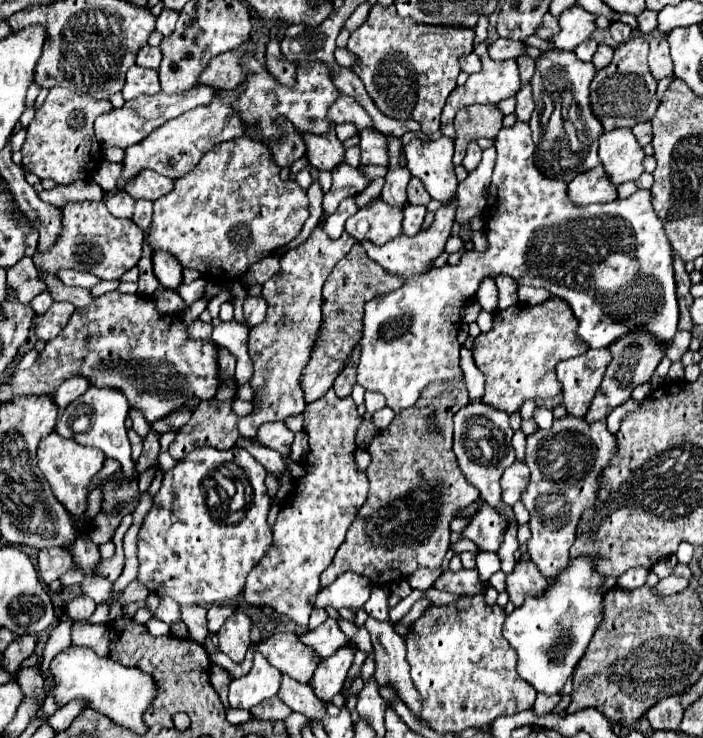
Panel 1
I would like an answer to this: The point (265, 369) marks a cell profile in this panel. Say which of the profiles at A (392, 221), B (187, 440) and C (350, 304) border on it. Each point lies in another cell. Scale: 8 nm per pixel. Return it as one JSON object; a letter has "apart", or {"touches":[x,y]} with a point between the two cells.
{"A":{"touches":[351,235]},"B":{"touches":[237,427]},"C":{"touches":[321,324]}}

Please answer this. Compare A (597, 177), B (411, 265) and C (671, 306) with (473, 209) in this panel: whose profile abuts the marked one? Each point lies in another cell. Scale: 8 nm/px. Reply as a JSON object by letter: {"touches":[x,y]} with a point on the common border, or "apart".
{"A":"apart","B":{"touches":[456,207]},"C":{"touches":[490,179]}}

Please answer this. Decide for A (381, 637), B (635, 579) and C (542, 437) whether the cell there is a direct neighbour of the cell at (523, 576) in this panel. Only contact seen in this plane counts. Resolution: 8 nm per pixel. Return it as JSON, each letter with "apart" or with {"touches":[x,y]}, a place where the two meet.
{"A":"apart","B":"apart","C":{"touches":[539,570]}}

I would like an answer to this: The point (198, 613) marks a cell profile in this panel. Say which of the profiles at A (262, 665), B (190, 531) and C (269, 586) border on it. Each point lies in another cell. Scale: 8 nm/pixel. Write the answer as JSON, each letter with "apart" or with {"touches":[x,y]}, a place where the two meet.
{"A":"apart","B":{"touches":[194,604]},"C":"apart"}

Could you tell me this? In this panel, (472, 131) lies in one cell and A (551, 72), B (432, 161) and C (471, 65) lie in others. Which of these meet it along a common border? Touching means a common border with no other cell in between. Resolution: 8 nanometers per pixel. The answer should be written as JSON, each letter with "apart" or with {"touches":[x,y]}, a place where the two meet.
{"A":"apart","B":{"touches":[453,154]},"C":"apart"}

